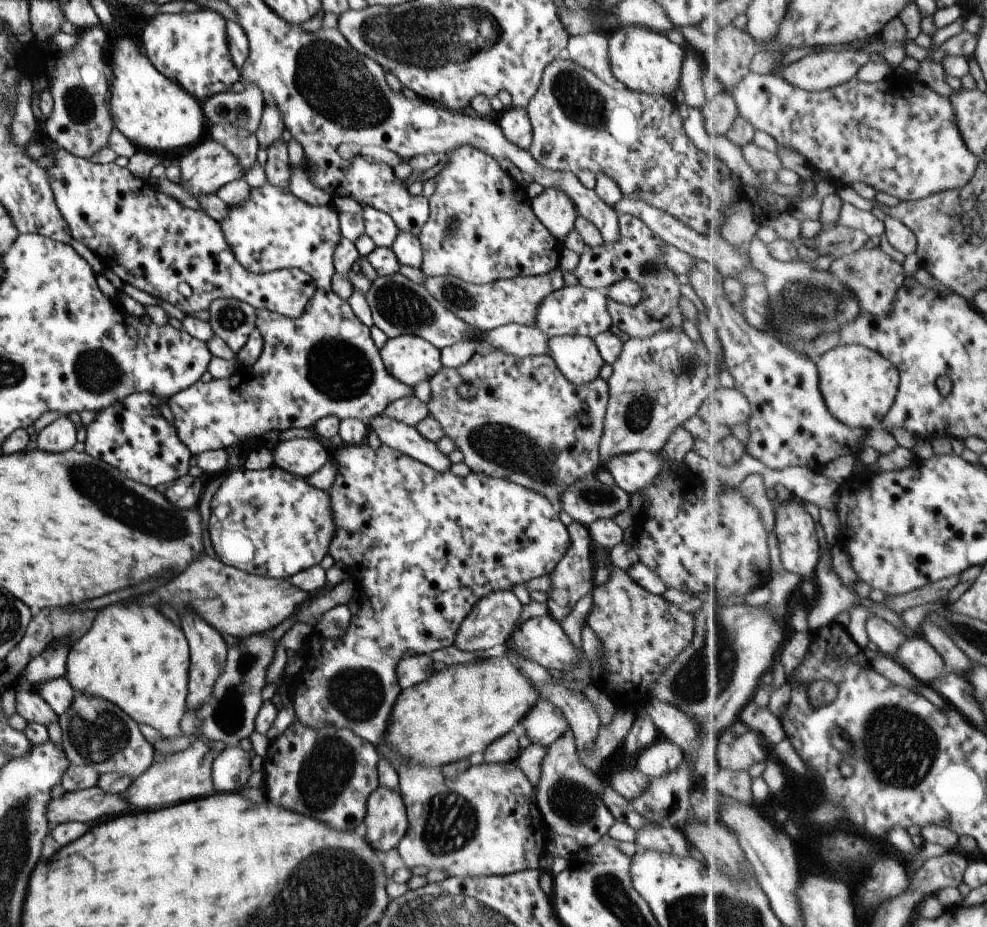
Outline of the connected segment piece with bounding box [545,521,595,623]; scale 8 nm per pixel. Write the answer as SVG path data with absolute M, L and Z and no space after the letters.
M573 521L567 527L570 536L570 545L564 557L558 562L550 576L550 589L548 590L548 615L560 623L572 611L572 608L584 596L591 594L595 588L593 568L593 548L589 531L578 522Z

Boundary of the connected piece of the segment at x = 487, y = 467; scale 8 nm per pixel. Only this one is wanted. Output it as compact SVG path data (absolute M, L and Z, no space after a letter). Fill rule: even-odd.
M490 349L486 354L475 353L462 367L442 366L430 380L430 387L429 414L440 424L444 435L454 442L455 448L462 452L463 462L472 473L520 484L557 505L569 485L602 468L599 443L604 430L609 387L600 376L584 385L571 384L548 354L518 357ZM464 382L469 382L476 390L470 400L458 394L458 388Z

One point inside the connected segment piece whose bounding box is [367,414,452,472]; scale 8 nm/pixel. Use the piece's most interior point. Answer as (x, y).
(405, 439)

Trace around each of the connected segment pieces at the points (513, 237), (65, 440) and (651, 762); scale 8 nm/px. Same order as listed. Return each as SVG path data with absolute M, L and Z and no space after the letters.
M461 145L442 158L446 166L436 177L436 190L429 199L429 218L419 239L423 251L420 269L426 277L451 275L482 285L499 279L544 275L559 269L562 244L538 220L526 190L510 177L492 156L471 145Z
M60 415L38 434L37 448L50 453L65 452L74 447L77 438L74 422L67 415Z
M655 741L638 756L638 770L646 777L660 777L672 773L683 762L683 751L671 741Z

